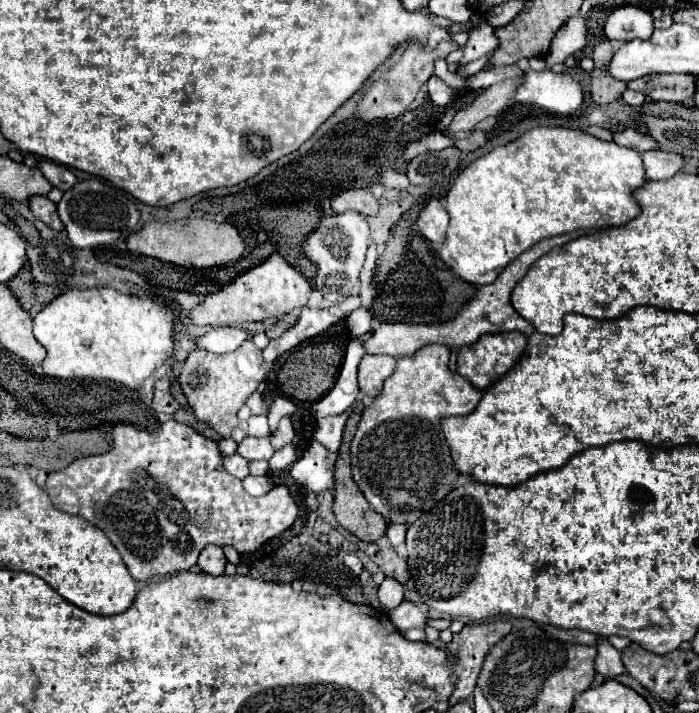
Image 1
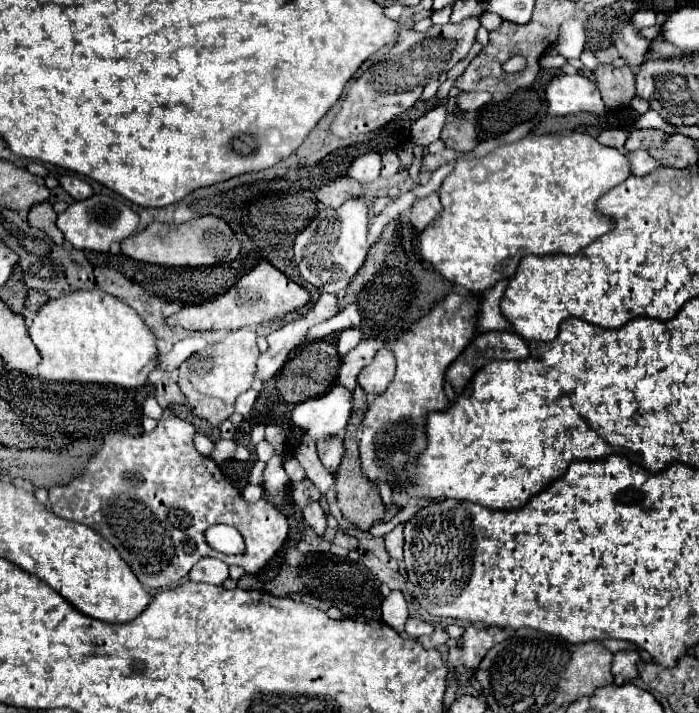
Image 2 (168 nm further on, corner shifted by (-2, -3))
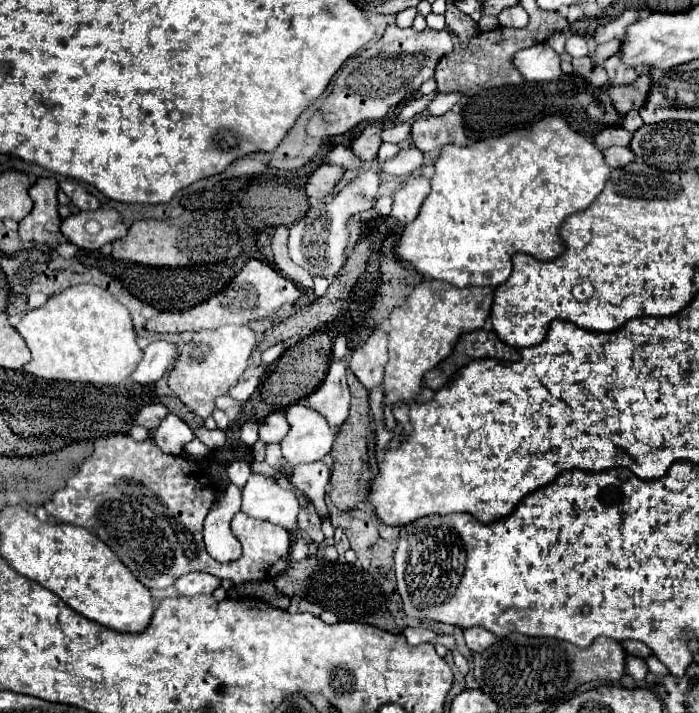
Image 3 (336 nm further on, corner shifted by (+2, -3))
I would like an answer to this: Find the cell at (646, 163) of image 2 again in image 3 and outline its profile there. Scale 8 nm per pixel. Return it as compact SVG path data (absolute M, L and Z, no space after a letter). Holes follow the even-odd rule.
M609 147L603 151L605 155L605 161L607 165L611 165L613 169L621 169L621 167L627 167L629 163L635 161L635 155L629 147Z

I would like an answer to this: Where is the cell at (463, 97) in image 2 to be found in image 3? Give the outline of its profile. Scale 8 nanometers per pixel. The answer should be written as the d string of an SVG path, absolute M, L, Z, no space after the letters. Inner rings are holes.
M449 93L449 95L437 95L431 103L429 103L429 111L431 111L431 115L441 115L441 113L447 113L447 111L451 111L451 107L455 105L455 103L459 103L461 101L461 97L463 97L463 93Z

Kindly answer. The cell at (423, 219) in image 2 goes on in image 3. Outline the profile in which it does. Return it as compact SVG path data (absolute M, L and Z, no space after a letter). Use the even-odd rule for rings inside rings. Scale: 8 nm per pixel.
M409 177L401 189L397 189L393 197L393 211L391 217L395 217L401 223L411 223L423 205L423 201L429 195L429 181L425 177Z

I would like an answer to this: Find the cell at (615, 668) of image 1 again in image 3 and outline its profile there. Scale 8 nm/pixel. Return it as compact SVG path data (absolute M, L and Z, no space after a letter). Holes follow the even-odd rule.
M627 655L627 657L625 657L625 673L631 675L635 681L641 681L641 679L645 679L645 675L647 675L647 665L645 665L643 659Z

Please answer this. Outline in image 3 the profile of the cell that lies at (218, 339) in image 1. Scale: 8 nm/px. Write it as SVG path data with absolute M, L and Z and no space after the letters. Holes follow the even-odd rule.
M153 341L143 349L143 361L131 375L137 383L157 383L177 359L177 345L171 341Z

